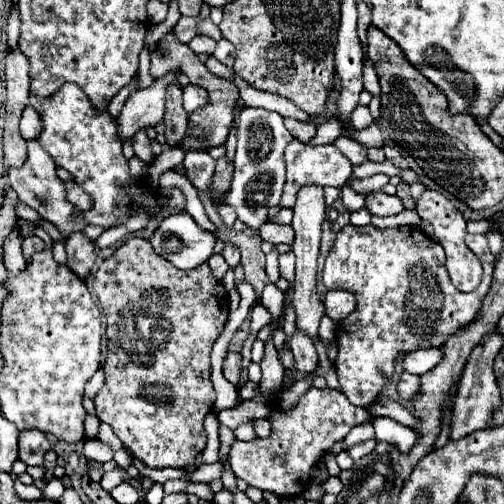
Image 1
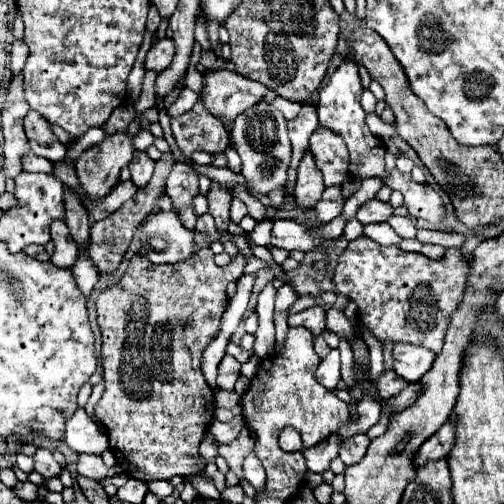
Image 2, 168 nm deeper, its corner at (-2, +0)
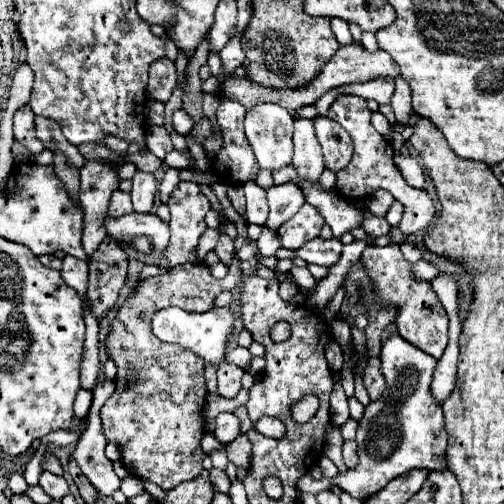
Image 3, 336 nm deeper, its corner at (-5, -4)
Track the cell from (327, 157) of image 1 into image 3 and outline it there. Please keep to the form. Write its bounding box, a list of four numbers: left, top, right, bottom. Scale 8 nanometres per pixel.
[314,117,352,173]

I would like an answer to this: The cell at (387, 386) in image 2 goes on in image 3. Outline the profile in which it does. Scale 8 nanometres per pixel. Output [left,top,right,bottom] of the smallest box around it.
[364,357,386,401]

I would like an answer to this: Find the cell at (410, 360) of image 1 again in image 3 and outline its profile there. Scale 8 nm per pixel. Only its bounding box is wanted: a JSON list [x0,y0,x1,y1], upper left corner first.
[298,335,448,501]

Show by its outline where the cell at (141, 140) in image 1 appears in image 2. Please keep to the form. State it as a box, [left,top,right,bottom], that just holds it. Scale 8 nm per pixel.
[129,153,155,189]

